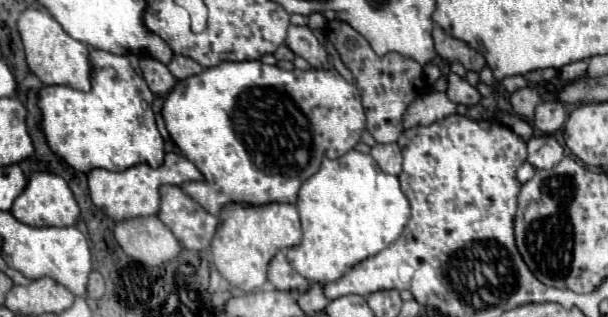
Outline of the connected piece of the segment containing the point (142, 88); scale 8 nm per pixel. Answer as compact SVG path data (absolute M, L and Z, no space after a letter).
M91 50L91 90L81 92L69 86L43 86L37 94L37 106L41 110L41 120L37 128L45 134L45 140L57 156L61 156L69 166L79 172L89 172L93 168L105 168L111 172L125 170L129 166L147 162L157 168L163 162L163 138L155 126L155 116L151 110L153 92L145 80L133 70L129 54L111 54L103 50Z

